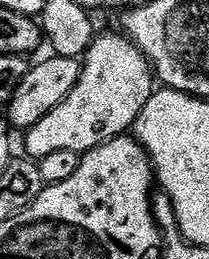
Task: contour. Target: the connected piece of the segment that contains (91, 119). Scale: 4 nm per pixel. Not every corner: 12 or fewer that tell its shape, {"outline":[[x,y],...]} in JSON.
{"outline":[[97,34],[24,147],[39,161],[135,128],[154,90],[126,35]]}

